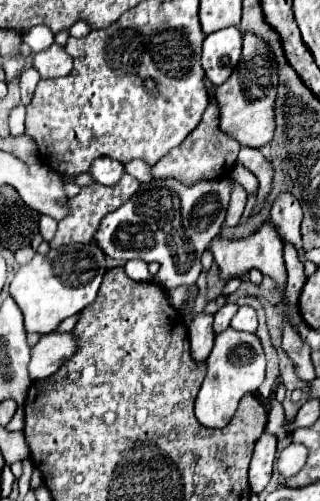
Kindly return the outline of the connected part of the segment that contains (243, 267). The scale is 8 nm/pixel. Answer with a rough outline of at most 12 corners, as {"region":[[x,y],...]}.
{"region":[[272,221],[242,239],[216,237],[208,251],[222,279],[250,269],[274,279],[286,323],[302,317],[286,301],[282,237]]}

